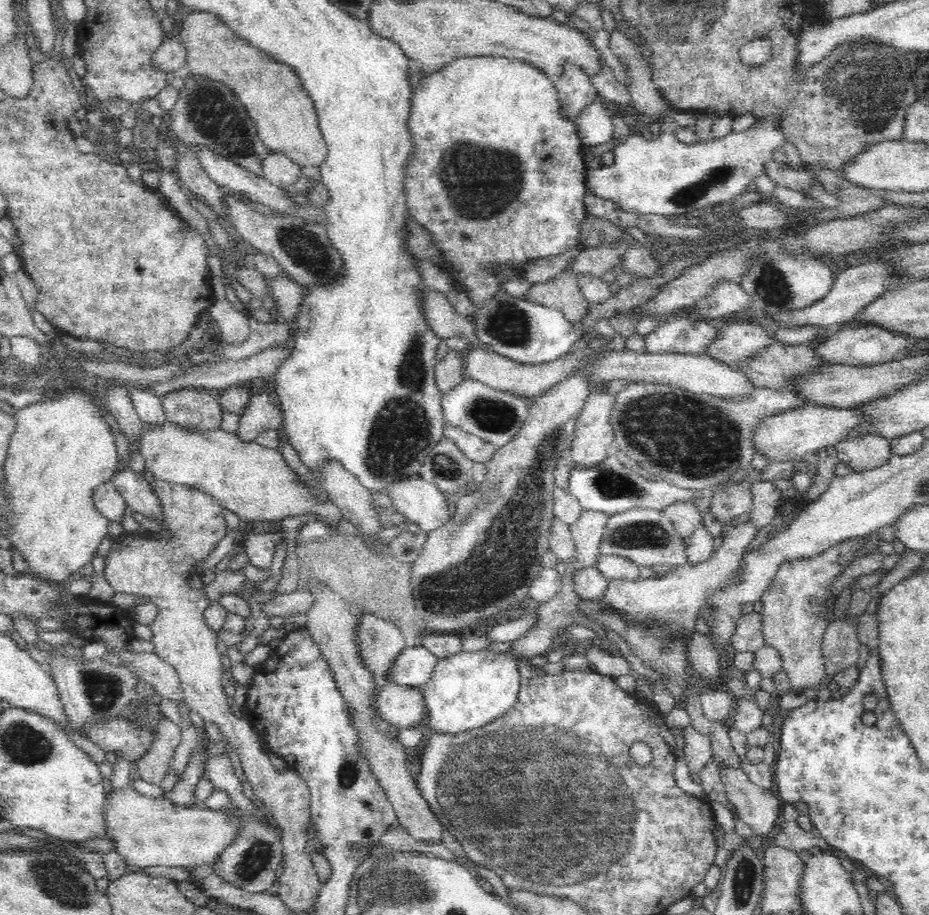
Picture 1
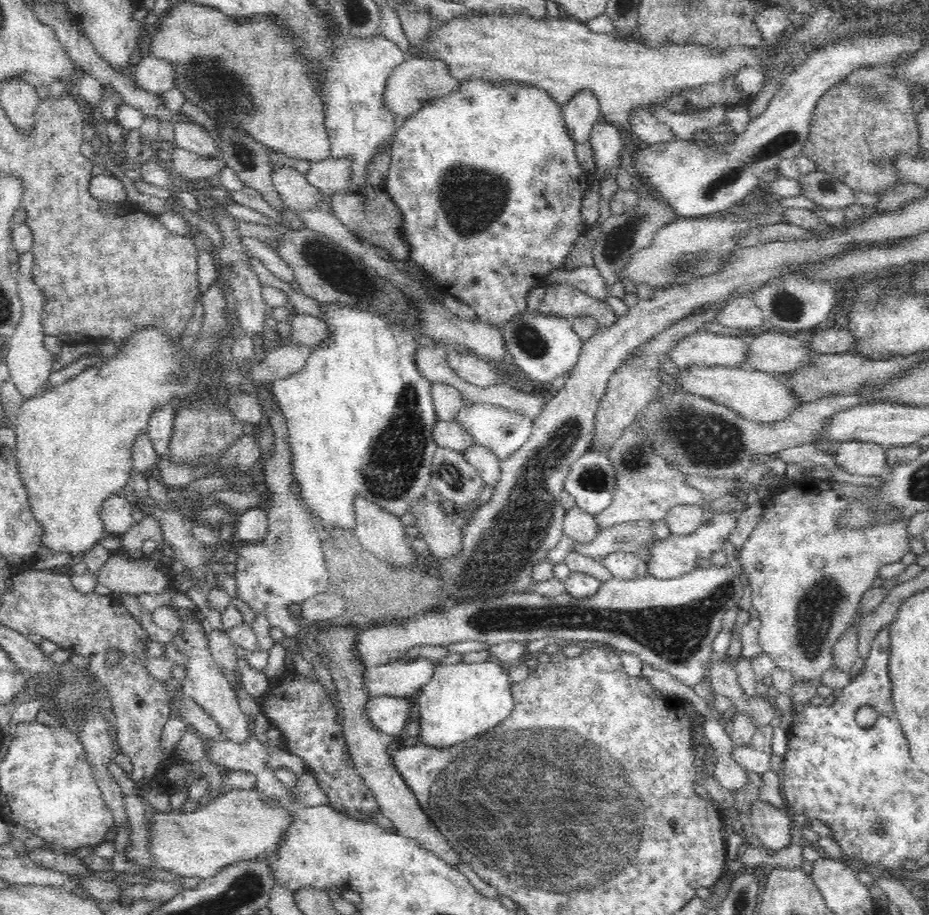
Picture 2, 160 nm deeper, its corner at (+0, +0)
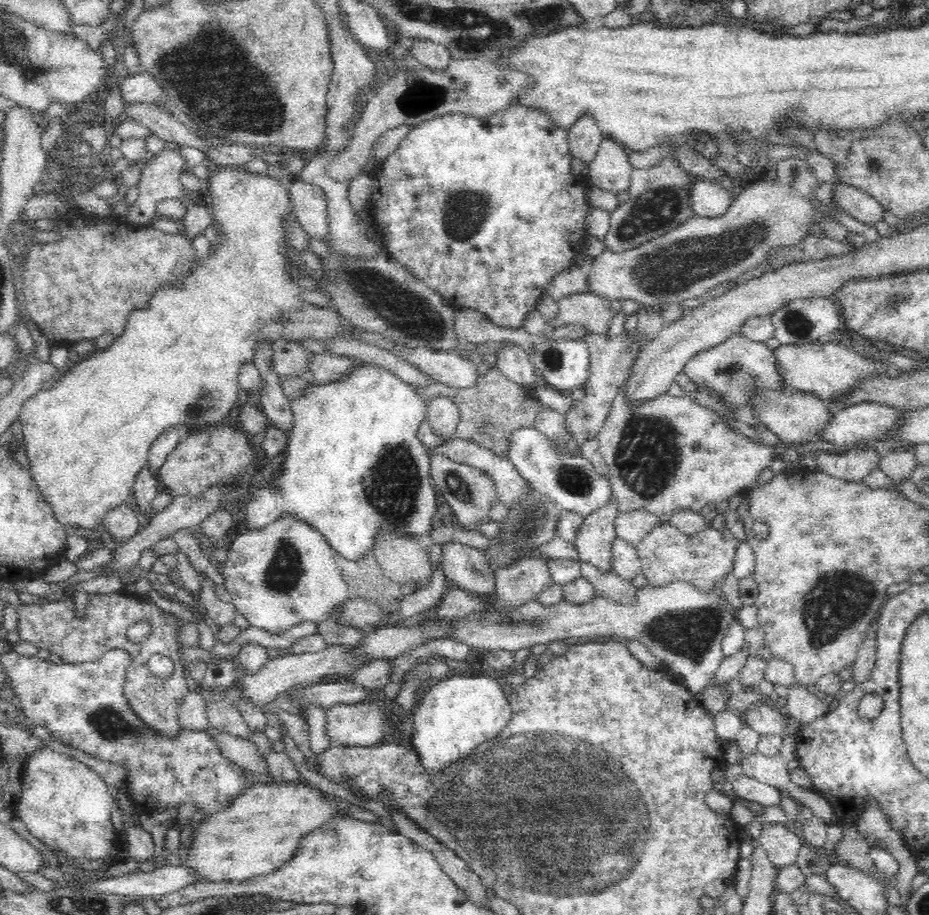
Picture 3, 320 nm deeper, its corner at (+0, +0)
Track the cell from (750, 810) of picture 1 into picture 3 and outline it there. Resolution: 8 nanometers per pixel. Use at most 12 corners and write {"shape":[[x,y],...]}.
{"shape":[[766,824],[758,842],[779,871],[797,862],[800,838]]}

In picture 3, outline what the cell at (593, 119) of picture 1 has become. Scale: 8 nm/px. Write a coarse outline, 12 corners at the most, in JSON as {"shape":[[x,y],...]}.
{"shape":[[604,138],[585,180],[622,194],[633,170],[624,146]]}

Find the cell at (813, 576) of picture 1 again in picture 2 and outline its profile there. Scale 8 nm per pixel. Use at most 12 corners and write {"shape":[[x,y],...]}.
{"shape":[[871,486],[774,487],[740,550],[759,645],[800,686],[834,667],[909,519],[838,516]]}

